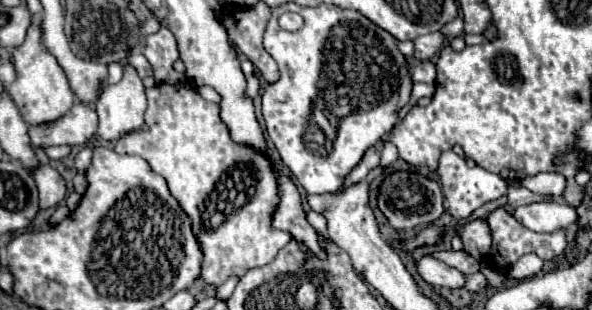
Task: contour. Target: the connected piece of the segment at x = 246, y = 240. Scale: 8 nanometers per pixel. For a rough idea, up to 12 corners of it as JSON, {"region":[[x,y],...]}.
{"region":[[191,84],[147,90],[145,158],[217,288],[273,262],[271,162]]}

